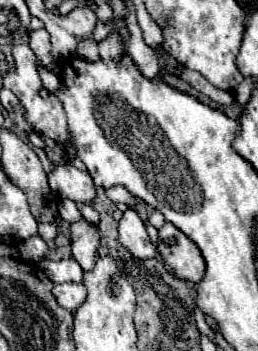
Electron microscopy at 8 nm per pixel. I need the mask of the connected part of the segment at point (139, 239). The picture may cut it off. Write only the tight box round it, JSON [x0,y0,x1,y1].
[118,210,156,260]

